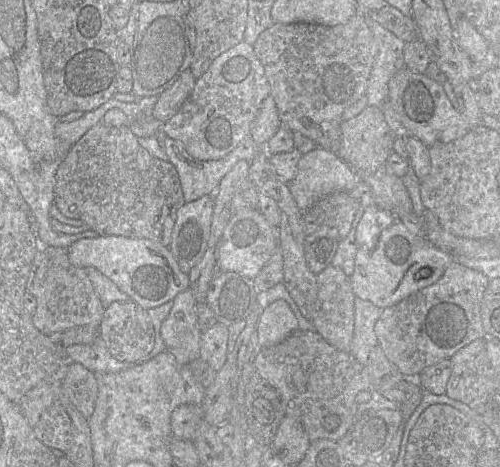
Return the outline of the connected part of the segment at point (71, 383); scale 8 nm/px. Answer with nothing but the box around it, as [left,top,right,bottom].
[61,363,98,419]

